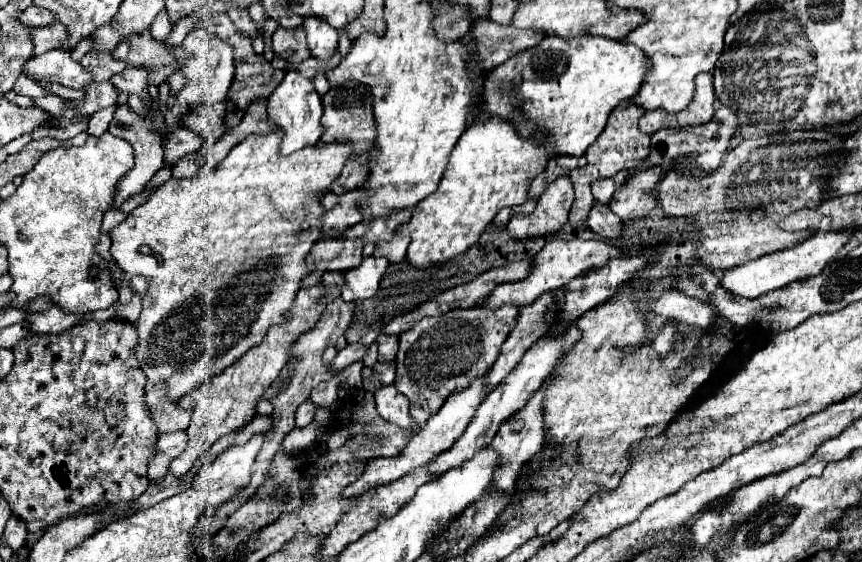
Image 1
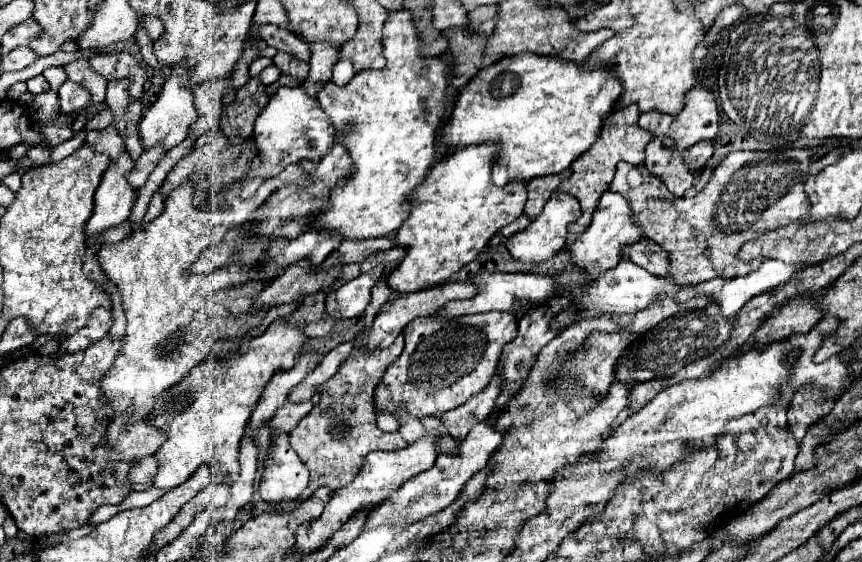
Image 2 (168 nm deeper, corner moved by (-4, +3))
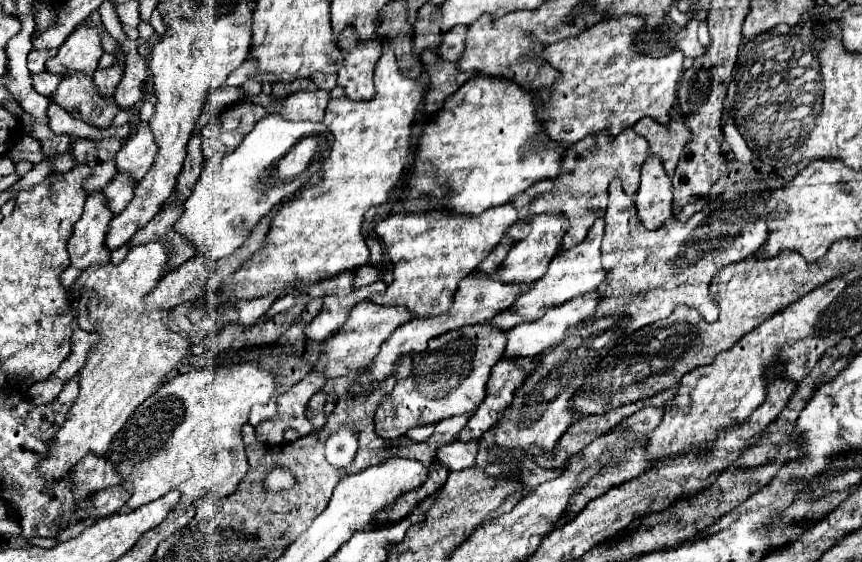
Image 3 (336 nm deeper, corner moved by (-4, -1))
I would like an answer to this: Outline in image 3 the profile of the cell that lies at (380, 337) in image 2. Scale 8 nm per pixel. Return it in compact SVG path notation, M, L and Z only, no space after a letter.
M368 301L354 305L348 321L332 335L332 339L328 339L328 343L324 347L324 357L320 361L320 369L324 369L324 375L330 377L330 379L348 375L350 371L364 369L368 363L372 363L374 355L378 353L378 347L388 339L388 335L400 323L406 323L408 319L410 319L410 315L402 307L398 307L398 309L380 307L380 305L374 305L374 303L368 303Z

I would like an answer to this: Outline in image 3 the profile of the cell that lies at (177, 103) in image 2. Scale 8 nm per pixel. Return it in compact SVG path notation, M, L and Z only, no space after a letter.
M138 125L138 133L122 145L122 149L116 153L114 163L118 173L124 173L134 183L140 183L142 177L150 171L154 155L156 155L156 145L148 125Z

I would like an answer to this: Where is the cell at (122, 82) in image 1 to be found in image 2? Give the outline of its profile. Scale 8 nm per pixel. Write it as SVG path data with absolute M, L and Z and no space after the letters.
M116 79L108 83L106 87L106 103L114 111L114 127L122 133L126 147L130 151L132 159L138 159L138 155L144 153L144 147L140 143L138 135L138 123L144 113L144 105L140 99L132 99L128 93L128 81L126 79Z

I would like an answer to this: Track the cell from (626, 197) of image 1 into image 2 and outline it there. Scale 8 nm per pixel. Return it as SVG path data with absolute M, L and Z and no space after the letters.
M604 191L598 203L598 209L592 215L592 223L590 227L572 241L570 245L570 253L572 253L572 261L580 267L584 267L590 275L590 279L600 277L604 271L610 269L610 259L620 255L622 259L622 245L626 243L636 243L642 239L642 225L638 225L632 219L632 207L628 205L626 197L612 193L612 191Z

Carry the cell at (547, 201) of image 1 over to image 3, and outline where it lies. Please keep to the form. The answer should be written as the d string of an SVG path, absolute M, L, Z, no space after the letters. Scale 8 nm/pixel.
M534 215L530 219L530 227L532 227L530 235L508 251L508 255L502 263L502 269L498 273L498 281L502 281L502 283L514 281L514 283L522 285L522 283L534 283L546 275L550 259L554 259L554 255L562 243L562 237L566 233L566 219L558 219L558 215Z

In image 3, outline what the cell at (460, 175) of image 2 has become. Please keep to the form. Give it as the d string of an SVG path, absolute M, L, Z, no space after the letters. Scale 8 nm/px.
M512 205L490 207L482 215L454 215L438 209L428 215L396 213L382 219L374 227L374 233L384 241L388 263L394 267L394 281L386 293L370 295L368 301L388 307L406 307L412 319L446 313L458 283L478 269L516 219L518 215Z

